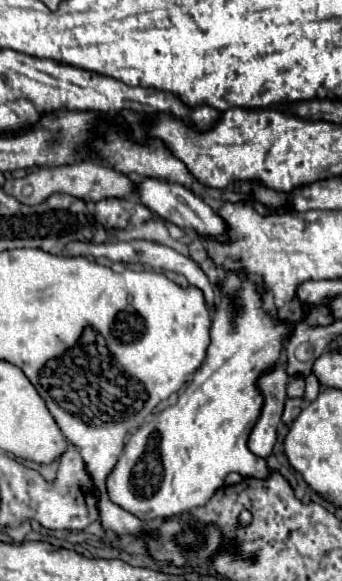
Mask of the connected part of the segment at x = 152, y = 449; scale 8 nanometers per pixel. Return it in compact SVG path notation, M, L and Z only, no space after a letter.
M226 273L226 279L224 279L222 289L220 289L220 303L218 303L218 309L216 309L214 321L212 321L212 331L210 331L212 343L210 343L210 347L208 347L208 357L206 357L204 365L194 373L192 383L190 383L188 389L178 397L178 403L176 403L176 405L172 405L172 407L168 407L168 409L156 413L150 423L142 425L136 433L132 433L128 445L124 447L122 457L118 459L114 471L112 471L112 473L108 475L108 479L106 479L108 495L110 495L110 499L112 499L118 507L122 507L124 511L128 511L128 513L132 513L132 515L136 515L136 517L140 517L140 519L144 519L144 521L156 519L156 517L168 519L168 517L176 517L176 515L188 513L188 511L194 509L194 507L206 505L206 503L210 501L212 493L224 485L224 477L226 477L228 473L232 473L232 471L240 473L242 477L260 477L260 479L270 477L270 467L268 467L266 459L256 457L256 455L248 449L246 441L248 441L248 433L252 431L252 425L256 423L256 417L260 415L260 405L262 405L262 395L260 395L260 391L258 391L258 387L256 387L256 379L258 379L264 371L268 371L268 369L280 359L280 347L282 347L282 341L284 341L284 337L286 337L286 329L288 329L288 325L284 325L284 323L274 323L274 321L262 311L260 293L256 291L256 283L254 283L254 281L250 281L248 277L238 275L238 273Z

